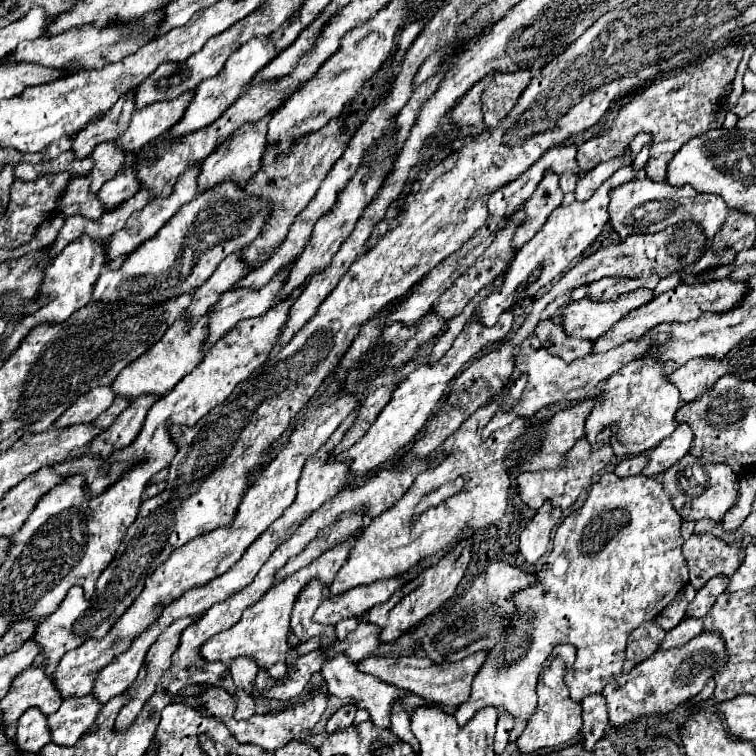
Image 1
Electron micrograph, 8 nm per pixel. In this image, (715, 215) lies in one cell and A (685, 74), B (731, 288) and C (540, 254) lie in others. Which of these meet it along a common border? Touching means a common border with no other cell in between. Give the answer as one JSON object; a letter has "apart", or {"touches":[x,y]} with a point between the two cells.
{"A":{"touches":[655,180]},"B":"apart","C":{"touches":[617,188]}}

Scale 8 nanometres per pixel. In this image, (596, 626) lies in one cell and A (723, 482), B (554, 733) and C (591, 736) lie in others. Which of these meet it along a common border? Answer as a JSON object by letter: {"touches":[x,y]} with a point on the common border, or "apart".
{"A":{"touches":[670,499]},"B":{"touches":[563,676]},"C":{"touches":[591,693]}}

